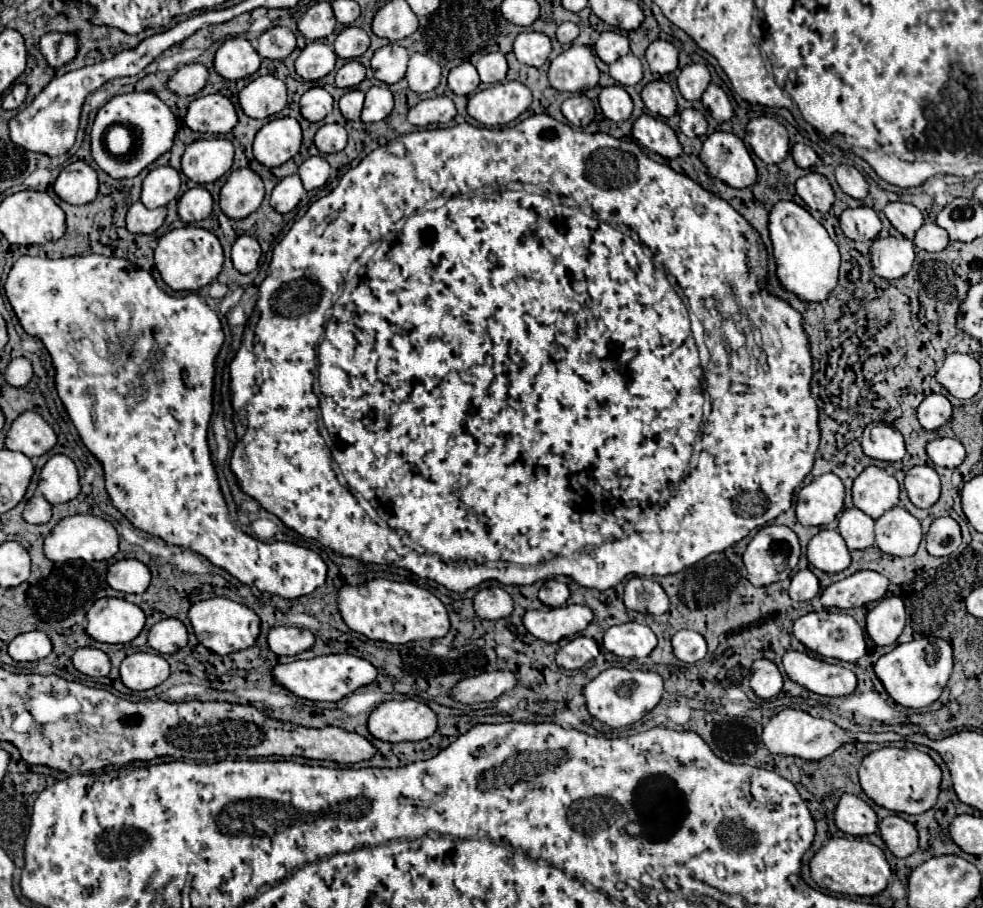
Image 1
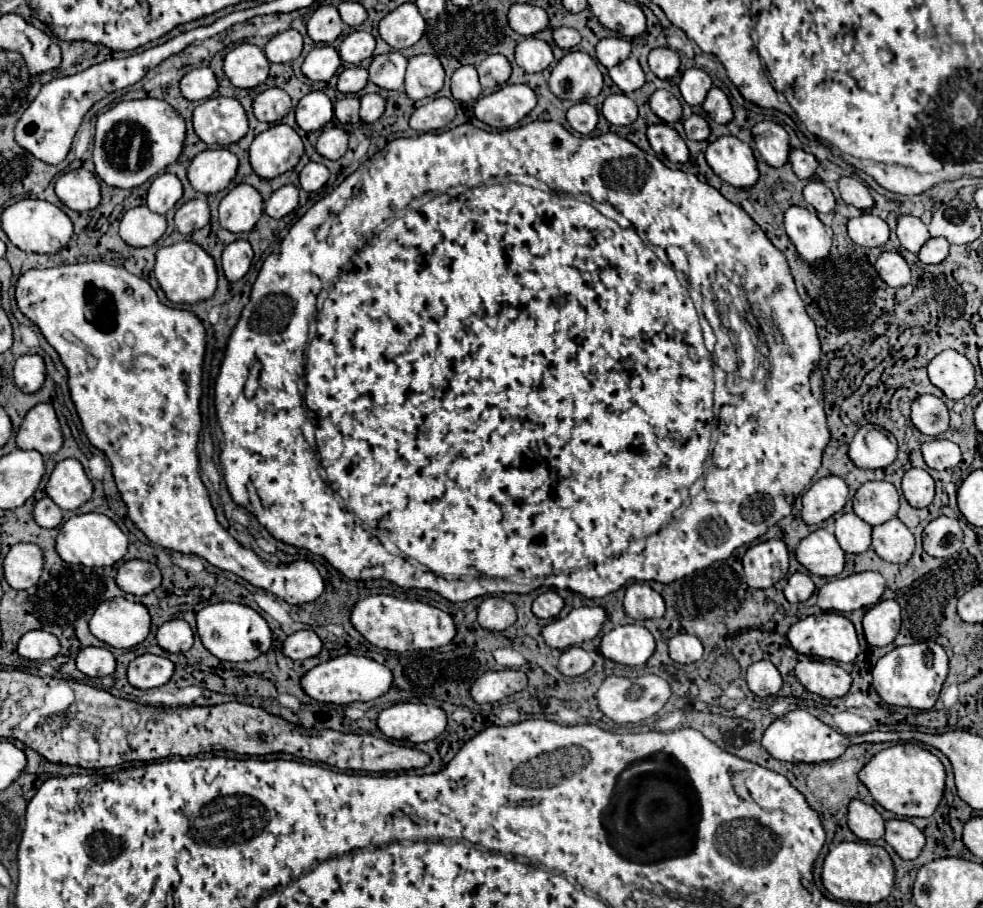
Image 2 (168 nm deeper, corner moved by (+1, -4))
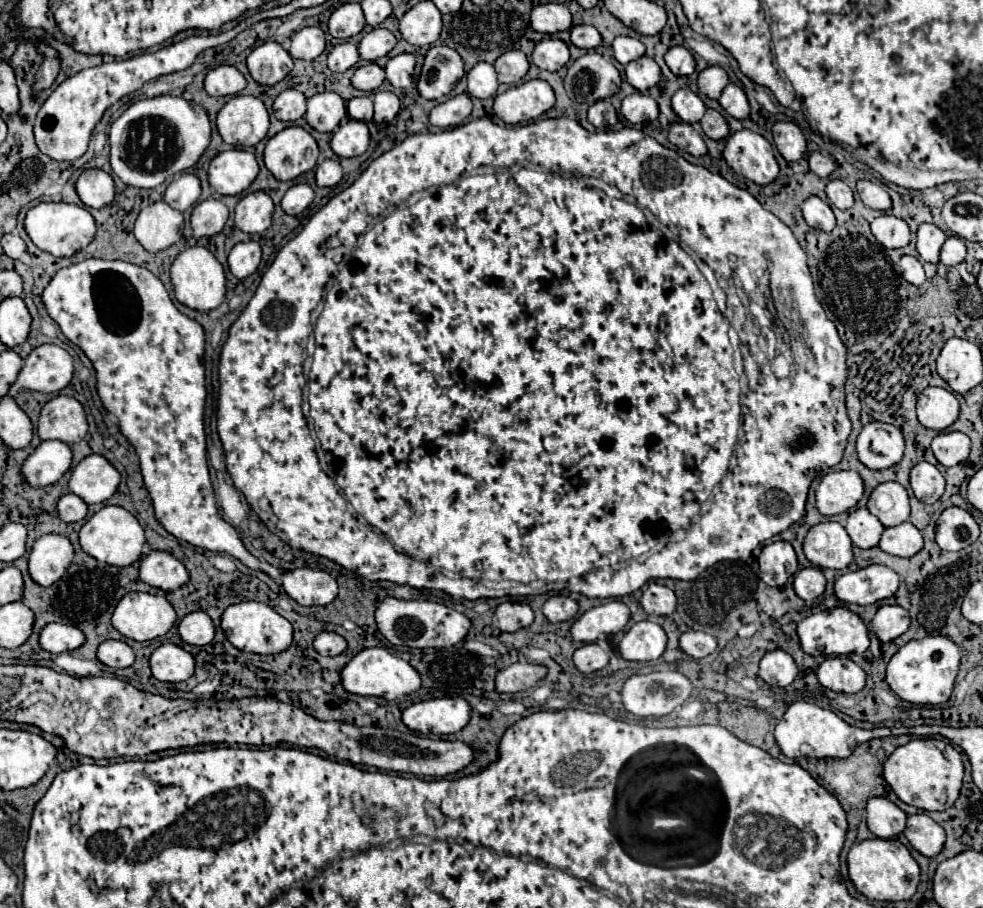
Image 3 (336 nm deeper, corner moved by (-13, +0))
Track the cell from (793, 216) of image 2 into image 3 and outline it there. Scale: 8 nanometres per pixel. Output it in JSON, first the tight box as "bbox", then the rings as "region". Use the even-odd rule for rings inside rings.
{"bbox":[802,197,836,233],"region":[[[808,197],[802,205],[802,215],[806,219],[806,223],[818,231],[826,231],[832,233],[836,227],[836,217],[830,209],[828,203],[824,203],[818,197]]]}

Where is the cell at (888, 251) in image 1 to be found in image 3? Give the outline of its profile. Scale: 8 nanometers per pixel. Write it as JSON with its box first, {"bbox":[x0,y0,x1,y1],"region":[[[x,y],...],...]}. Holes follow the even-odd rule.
{"bbox":[900,255,926,285],"region":[[[902,255],[900,259],[900,275],[912,283],[912,285],[922,285],[926,281],[926,275],[924,275],[924,267],[920,265],[920,261],[912,255]]]}

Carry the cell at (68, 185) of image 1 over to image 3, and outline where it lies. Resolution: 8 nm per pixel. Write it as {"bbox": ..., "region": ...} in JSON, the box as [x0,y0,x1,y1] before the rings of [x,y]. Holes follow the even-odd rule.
{"bbox":[76,169,114,207],"region":[[[84,169],[76,181],[76,193],[86,207],[106,207],[114,199],[114,181],[102,169]]]}

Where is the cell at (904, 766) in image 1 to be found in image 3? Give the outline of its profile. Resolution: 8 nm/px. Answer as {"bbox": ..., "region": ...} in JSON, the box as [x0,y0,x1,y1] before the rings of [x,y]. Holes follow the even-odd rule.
{"bbox":[882,739,964,811],"region":[[[914,739],[886,759],[882,775],[902,803],[922,811],[946,811],[960,795],[964,767],[960,753],[950,743],[940,739]]]}

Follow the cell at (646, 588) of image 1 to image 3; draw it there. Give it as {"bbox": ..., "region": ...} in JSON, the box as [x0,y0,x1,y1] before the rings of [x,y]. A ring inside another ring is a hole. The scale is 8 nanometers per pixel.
{"bbox":[640,581,676,615],"region":[[[650,581],[642,589],[640,605],[648,615],[672,615],[676,611],[676,595],[666,585]]]}

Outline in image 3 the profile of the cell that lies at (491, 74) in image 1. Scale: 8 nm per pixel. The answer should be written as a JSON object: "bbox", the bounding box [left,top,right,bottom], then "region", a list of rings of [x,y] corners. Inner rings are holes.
{"bbox":[494,51,528,85],"region":[[[508,51],[506,55],[500,55],[494,63],[496,73],[498,73],[498,81],[512,85],[518,83],[526,73],[528,73],[528,59],[526,55],[522,55],[522,51]]]}

